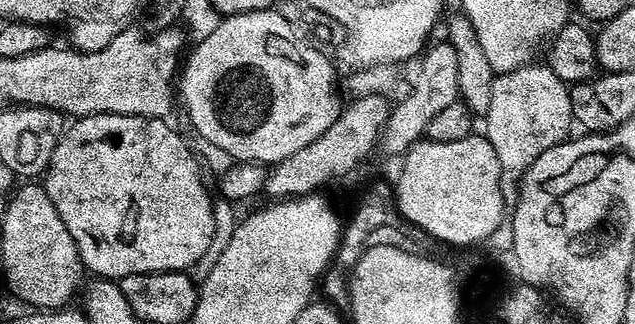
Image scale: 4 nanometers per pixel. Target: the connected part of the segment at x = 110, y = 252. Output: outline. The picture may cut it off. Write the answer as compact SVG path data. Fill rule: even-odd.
M82 115L66 126L59 145L55 145L55 153L48 167L43 172L43 186L47 197L51 197L51 205L63 217L63 225L67 225L67 233L75 241L81 254L82 264L94 272L94 276L119 281L135 273L151 273L152 271L184 271L188 272L209 251L213 243L213 234L217 231L217 219L213 216L213 203L209 200L209 191L201 180L202 164L194 155L190 144L177 131L172 131L165 124L164 118L148 119L134 115Z

